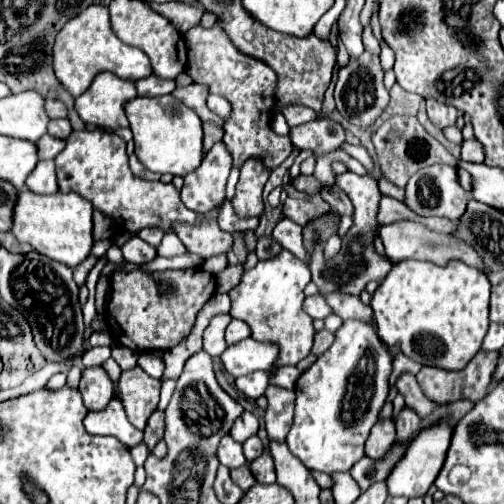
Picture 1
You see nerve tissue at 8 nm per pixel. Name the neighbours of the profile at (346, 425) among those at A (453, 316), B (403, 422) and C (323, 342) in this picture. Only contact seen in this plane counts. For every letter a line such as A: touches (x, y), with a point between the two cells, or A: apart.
A: touches (381, 339)
B: apart
C: touches (329, 346)

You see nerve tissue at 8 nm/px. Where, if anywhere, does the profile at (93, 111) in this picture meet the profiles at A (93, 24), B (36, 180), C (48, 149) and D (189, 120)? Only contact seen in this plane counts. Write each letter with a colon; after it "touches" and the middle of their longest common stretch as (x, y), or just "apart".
A: touches (105, 71)
B: apart
C: apart
D: touches (124, 111)

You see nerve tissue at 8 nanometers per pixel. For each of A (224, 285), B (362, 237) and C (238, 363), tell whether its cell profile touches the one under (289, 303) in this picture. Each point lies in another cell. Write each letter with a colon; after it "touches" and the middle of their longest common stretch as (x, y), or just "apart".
A: touches (236, 283)
B: touches (310, 273)
C: touches (271, 343)

